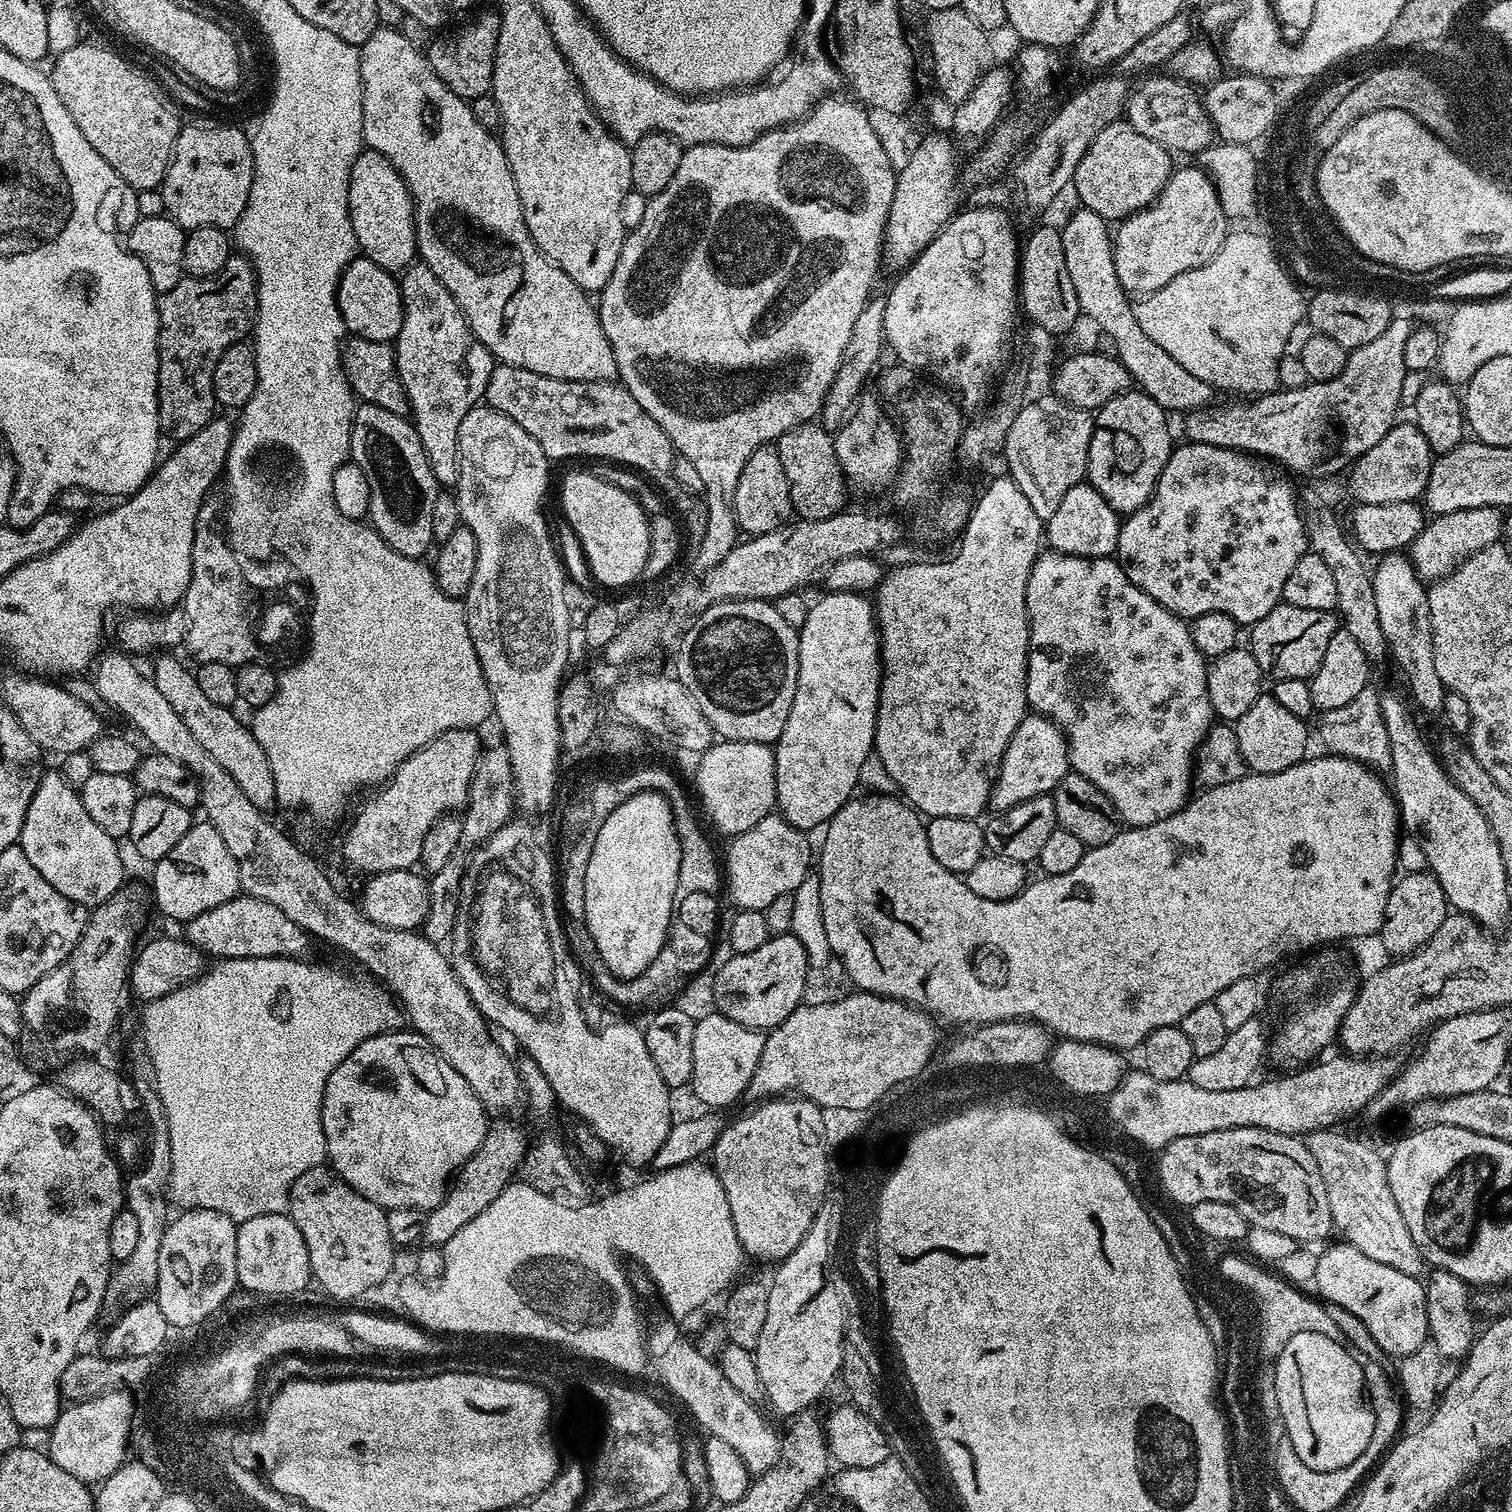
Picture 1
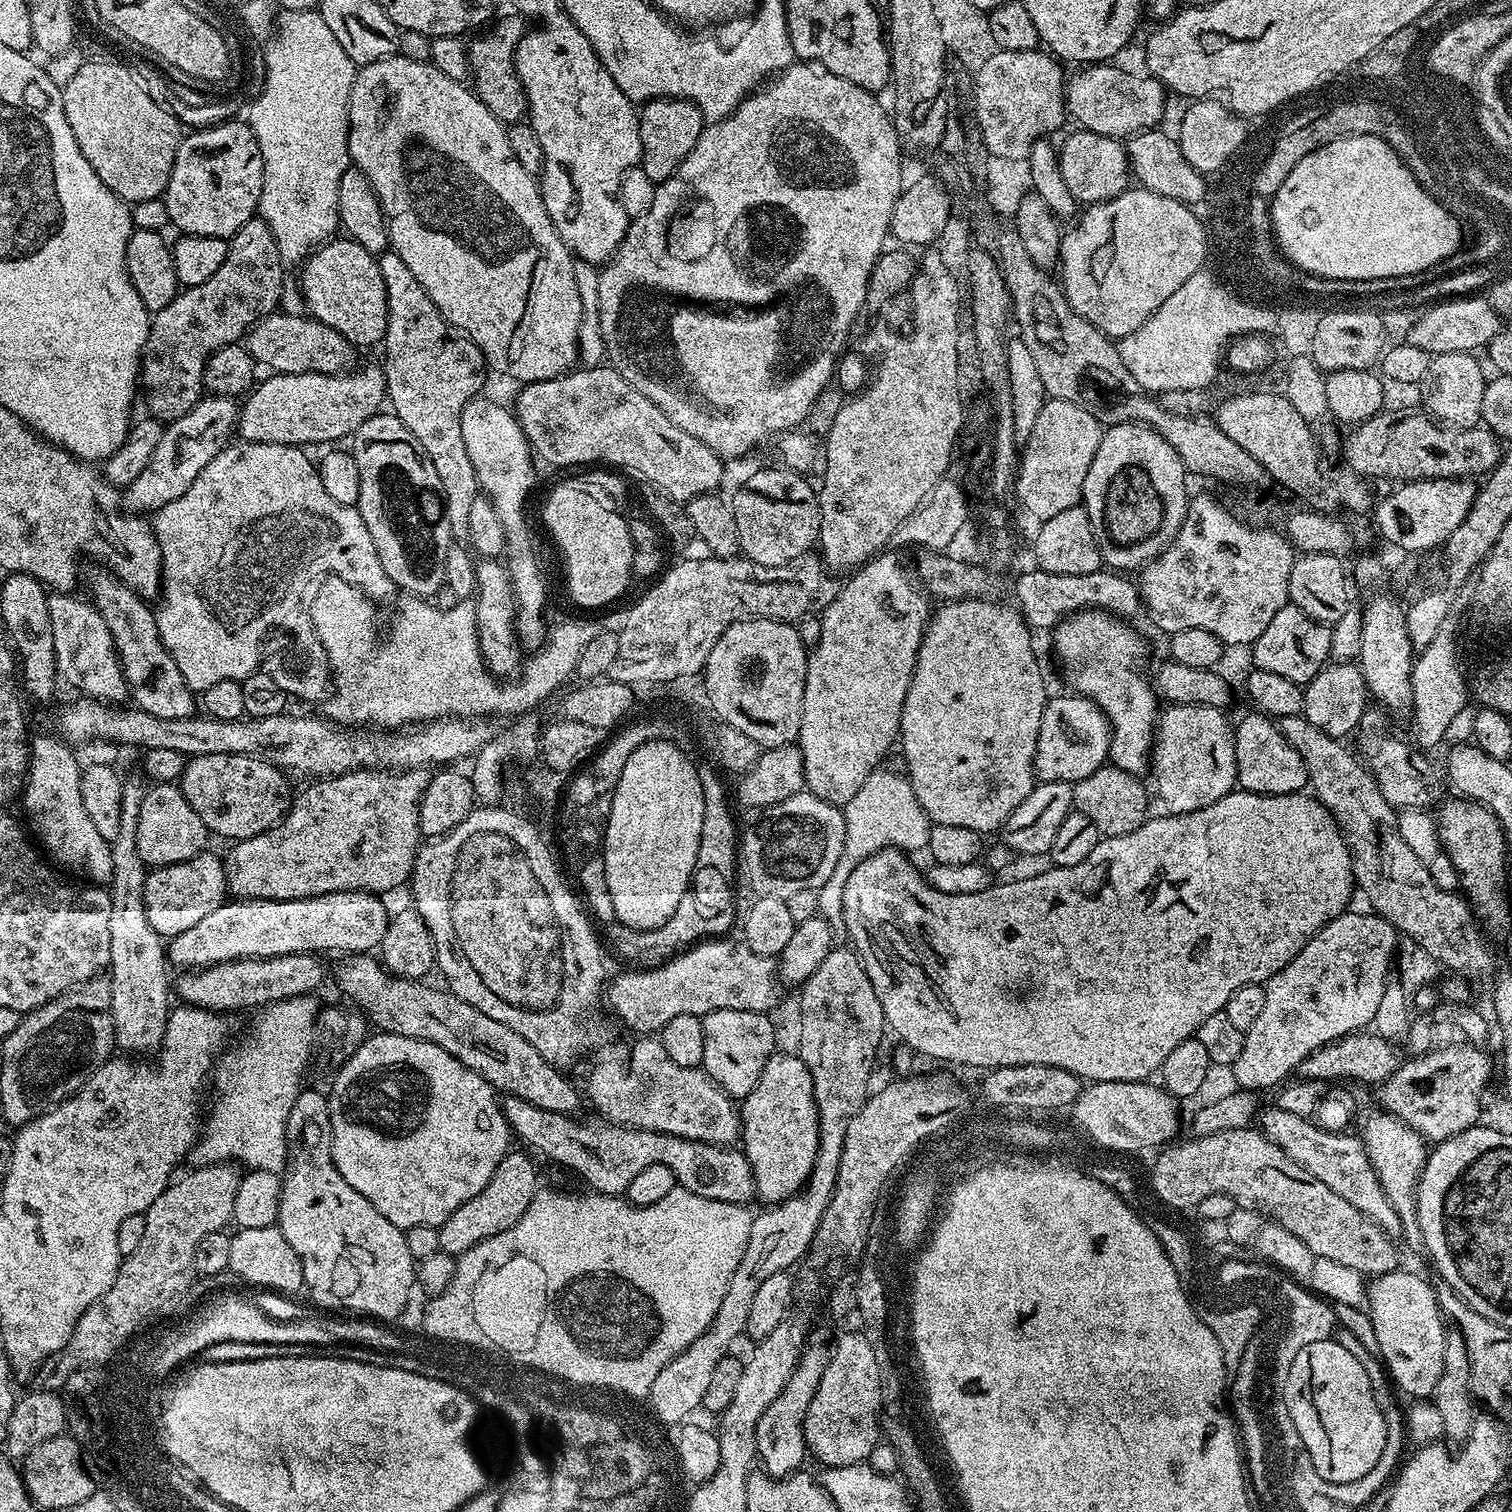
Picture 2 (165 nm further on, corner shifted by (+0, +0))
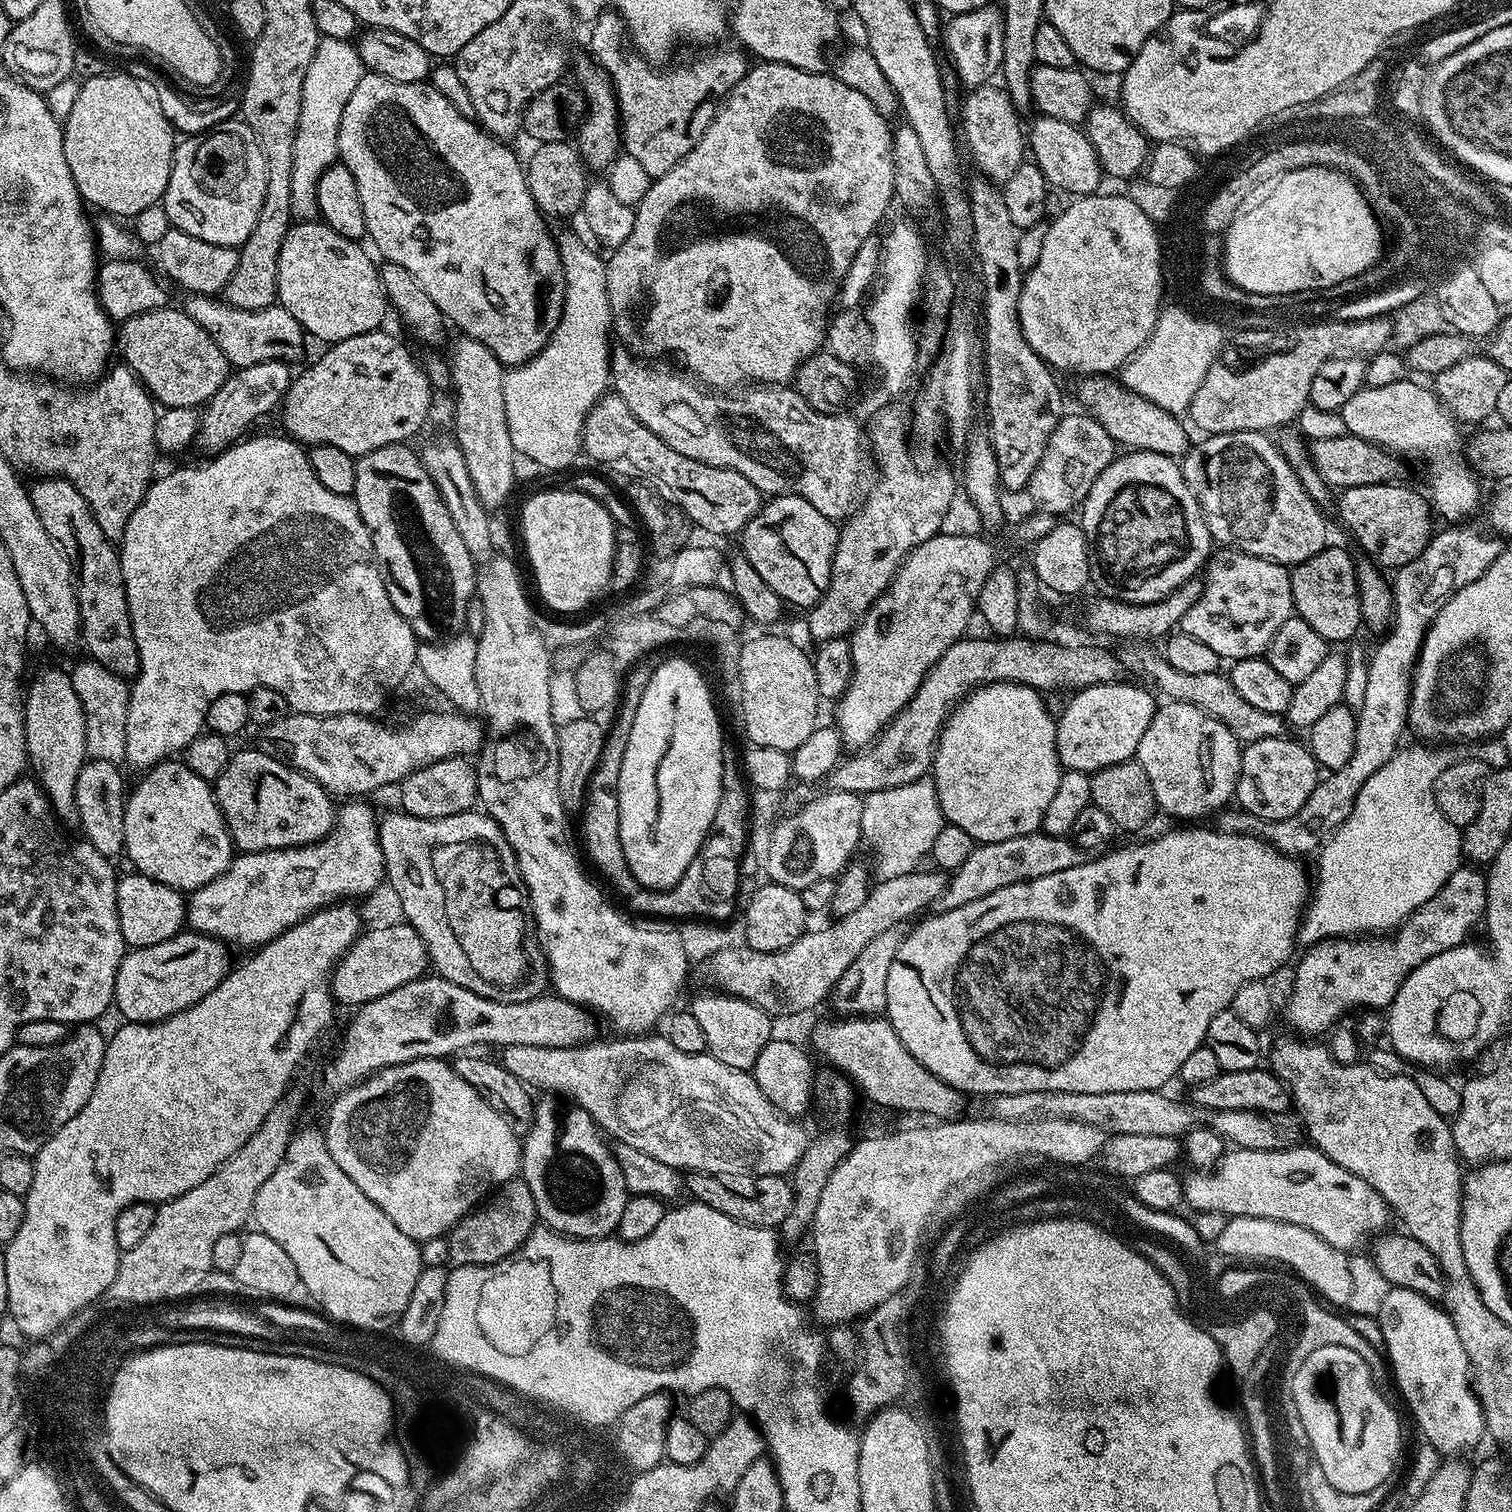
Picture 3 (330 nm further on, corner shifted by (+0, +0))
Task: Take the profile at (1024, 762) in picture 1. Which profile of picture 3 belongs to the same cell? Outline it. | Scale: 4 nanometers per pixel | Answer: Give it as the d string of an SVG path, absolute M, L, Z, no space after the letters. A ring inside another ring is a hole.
M1120 683L1095 684L1069 695L1072 697L1068 705L1060 716L1058 712L1056 720L1056 749L1061 769L1091 774L1135 757L1138 742L1142 742L1142 734L1146 734L1146 726L1154 718L1158 700L1147 687Z

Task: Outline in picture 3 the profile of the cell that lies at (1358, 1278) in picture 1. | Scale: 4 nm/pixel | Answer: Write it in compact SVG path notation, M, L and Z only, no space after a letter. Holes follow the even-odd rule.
M1392 1286L1378 1315L1385 1339L1386 1360L1391 1375L1396 1375L1396 1384L1420 1427L1423 1439L1433 1444L1444 1458L1459 1457L1459 1452L1468 1452L1480 1439L1485 1439L1484 1411L1472 1386L1472 1363L1468 1360L1465 1347L1458 1339L1458 1330L1450 1322L1448 1313L1439 1303L1426 1299L1414 1290Z

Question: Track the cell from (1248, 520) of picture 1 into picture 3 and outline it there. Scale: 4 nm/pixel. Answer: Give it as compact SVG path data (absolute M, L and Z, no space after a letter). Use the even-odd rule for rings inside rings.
M1224 550L1221 553L1221 556L1213 555L1208 560L1208 576L1202 594L1198 602L1186 610L1179 631L1210 646L1210 650L1224 662L1263 657L1274 634L1278 634L1278 626L1294 615L1289 569L1273 560L1248 556L1245 552Z

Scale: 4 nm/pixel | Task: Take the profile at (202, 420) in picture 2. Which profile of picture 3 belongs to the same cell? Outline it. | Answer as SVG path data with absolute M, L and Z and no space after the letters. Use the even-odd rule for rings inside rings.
M263 360L254 366L235 369L201 411L195 447L200 447L207 454L219 454L237 443L254 420L262 419L275 404L277 407L283 401L294 379L294 372L288 368L291 367L282 360Z

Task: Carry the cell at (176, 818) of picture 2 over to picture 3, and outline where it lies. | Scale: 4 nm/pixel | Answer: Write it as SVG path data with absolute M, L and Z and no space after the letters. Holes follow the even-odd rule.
M169 758L147 769L136 784L136 789L127 793L124 802L124 852L135 871L154 882L162 882L179 892L191 894L197 888L214 882L232 865L234 845L232 836L220 813L213 785L203 780L179 759Z

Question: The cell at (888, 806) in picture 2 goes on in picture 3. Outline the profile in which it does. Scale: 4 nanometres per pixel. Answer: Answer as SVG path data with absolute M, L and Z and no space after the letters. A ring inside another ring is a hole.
M931 775L906 782L906 786L894 786L890 790L869 792L863 797L863 843L872 851L870 872L876 880L898 878L898 874L910 874L921 867L920 859L927 857L934 846L938 830L942 830L945 818L938 806L938 794Z

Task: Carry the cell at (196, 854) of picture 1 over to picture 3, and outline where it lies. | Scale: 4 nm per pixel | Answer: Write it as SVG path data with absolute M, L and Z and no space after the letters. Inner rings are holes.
M139 874L131 875L121 875L116 881L118 926L122 928L122 938L125 945L129 949L134 949L154 946L158 942L166 942L166 938L176 935L185 927L185 893Z

